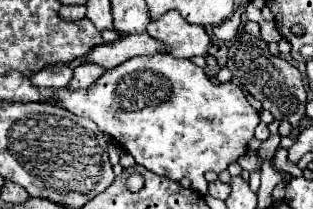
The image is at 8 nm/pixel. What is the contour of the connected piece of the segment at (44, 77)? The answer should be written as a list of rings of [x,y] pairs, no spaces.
[[[48,66],[46,70],[40,70],[32,76],[34,80],[34,86],[40,86],[40,88],[62,88],[62,86],[68,86],[68,82],[72,80],[72,72],[74,68],[70,66]]]

